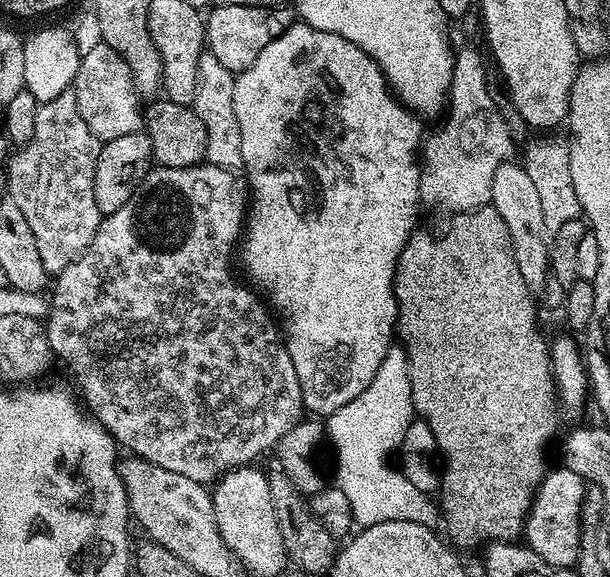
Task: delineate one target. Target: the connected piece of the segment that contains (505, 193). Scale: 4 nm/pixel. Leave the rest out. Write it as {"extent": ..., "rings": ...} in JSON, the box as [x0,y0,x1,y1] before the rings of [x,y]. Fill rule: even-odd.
{"extent":[489,161,550,293],"rings":[[[517,161],[503,162],[492,178],[489,206],[500,213],[504,225],[508,225],[508,237],[512,237],[512,253],[516,257],[516,265],[520,265],[520,275],[530,287],[531,292],[538,293],[548,282],[550,253],[548,248],[548,232],[544,225],[544,213],[540,210],[540,197],[536,193],[536,185],[532,177],[528,177],[525,166]]]}

